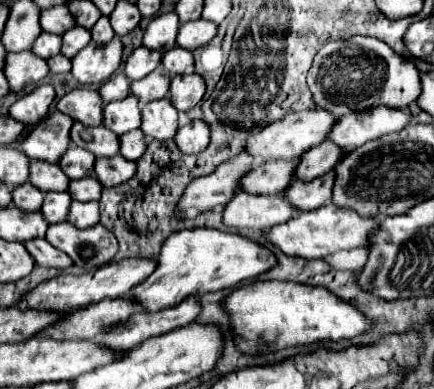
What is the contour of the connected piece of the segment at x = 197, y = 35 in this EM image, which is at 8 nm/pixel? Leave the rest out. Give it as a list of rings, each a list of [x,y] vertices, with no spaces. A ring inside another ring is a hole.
[[[205,20],[185,22],[181,24],[177,34],[177,46],[193,52],[203,44],[207,44],[215,34],[217,34],[217,26],[213,26],[213,22],[205,22]]]

